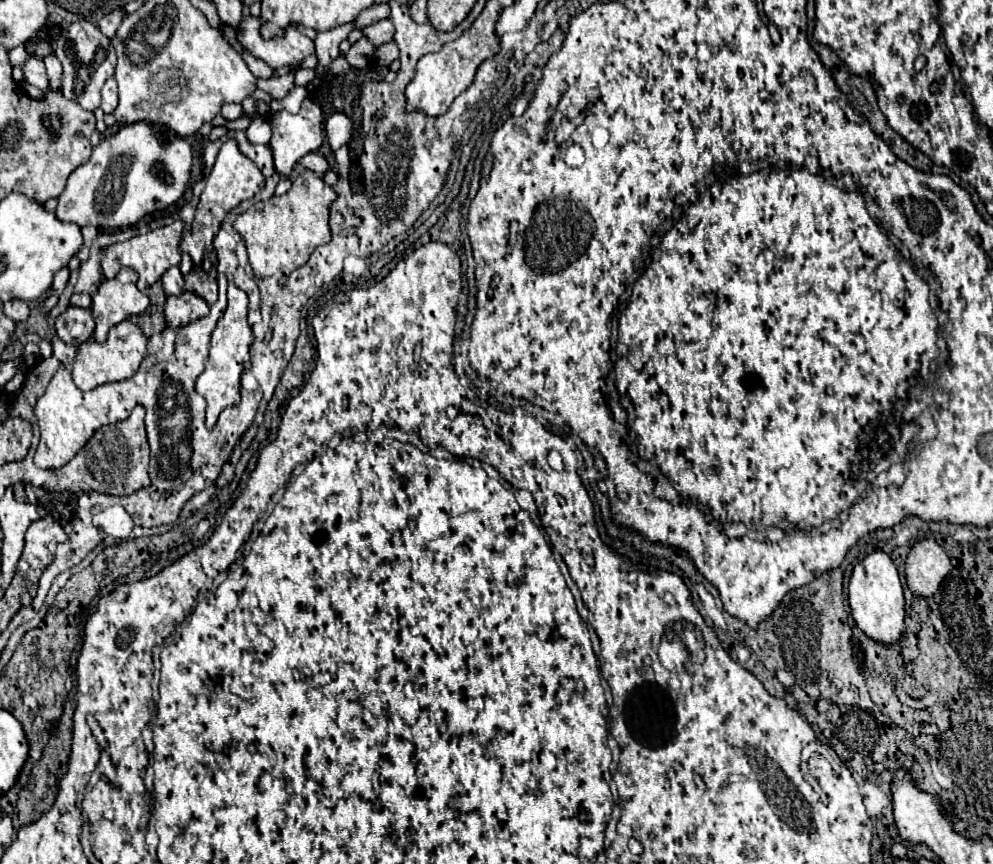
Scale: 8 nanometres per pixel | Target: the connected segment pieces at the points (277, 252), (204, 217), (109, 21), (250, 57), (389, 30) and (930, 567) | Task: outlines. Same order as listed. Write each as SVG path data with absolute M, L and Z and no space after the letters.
M304 170L294 180L292 188L282 196L272 196L264 202L252 204L244 214L234 220L234 230L244 238L250 266L256 278L278 278L280 284L288 282L288 276L304 266L310 254L330 240L328 210L336 200L336 192L312 170Z
M234 138L226 140L224 146L218 152L218 158L214 162L214 168L210 172L210 178L206 182L206 188L200 196L198 202L198 210L196 210L196 218L190 230L190 238L182 238L180 248L182 252L190 252L190 256L194 256L194 264L204 264L204 256L210 250L210 242L214 232L220 230L222 220L226 218L226 214L234 208L238 208L244 200L250 200L256 192L260 192L264 188L264 176L262 172L256 168L256 164L252 164L252 160L248 160L248 156L244 156L238 148L238 142Z
M114 10L114 12L106 14L106 16L98 22L100 32L114 36L116 30L118 30L118 26L120 26L120 22L122 22L122 18L124 18L124 12L122 12L122 10Z
M244 52L242 56L244 56L246 66L250 68L250 72L252 72L256 78L272 78L274 70L272 70L264 60L256 58L256 56L254 56L254 54L250 54L250 52Z
M386 18L386 20L380 20L380 22L376 22L376 24L366 26L366 28L362 30L362 34L370 40L370 44L372 44L374 48L380 48L382 44L394 40L394 24L392 24L390 18Z
M932 538L920 540L906 558L906 584L912 594L928 598L940 588L950 570L952 564L942 546L938 546Z

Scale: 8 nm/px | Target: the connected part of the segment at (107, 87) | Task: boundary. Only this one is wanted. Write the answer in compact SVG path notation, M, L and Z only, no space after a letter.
M108 78L106 84L104 84L104 88L102 88L102 106L100 106L100 108L102 108L106 114L110 114L110 112L116 110L116 106L118 106L116 80L114 80L114 78Z

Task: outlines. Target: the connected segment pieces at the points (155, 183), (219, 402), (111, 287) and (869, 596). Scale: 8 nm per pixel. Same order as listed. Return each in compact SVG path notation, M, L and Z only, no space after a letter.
M148 122L126 124L114 136L100 140L100 144L92 148L90 158L68 176L66 188L58 198L56 216L60 216L60 220L72 220L78 226L90 224L100 230L132 226L144 214L164 210L166 206L174 204L182 196L190 180L190 168L192 168L192 150L184 138L168 132L162 126L154 126Z
M230 278L228 280L228 308L212 332L210 356L208 356L204 372L196 380L196 392L206 398L206 426L208 428L216 426L218 416L224 408L238 406L240 402L240 376L244 372L244 362L248 360L248 348L252 344L252 328L248 326L246 314L248 314L248 296Z
M122 268L116 278L104 280L92 296L92 318L96 320L94 340L104 342L110 328L130 316L138 316L148 308L148 296L136 288L136 272Z
M876 550L868 554L852 572L850 586L848 586L848 598L852 608L852 618L856 626L874 642L882 646L894 646L898 644L906 634L904 624L904 594L902 584L898 578L898 570L892 564L890 556Z

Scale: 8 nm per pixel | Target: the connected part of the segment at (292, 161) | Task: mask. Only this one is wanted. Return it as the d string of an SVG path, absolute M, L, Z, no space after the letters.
M306 98L302 102L302 108L298 114L290 114L286 110L274 112L270 116L270 124L272 124L272 140L268 142L274 154L274 168L278 174L288 176L292 172L292 168L298 164L298 160L310 152L316 152L322 146L324 140L324 116L318 104L314 104L310 98Z

